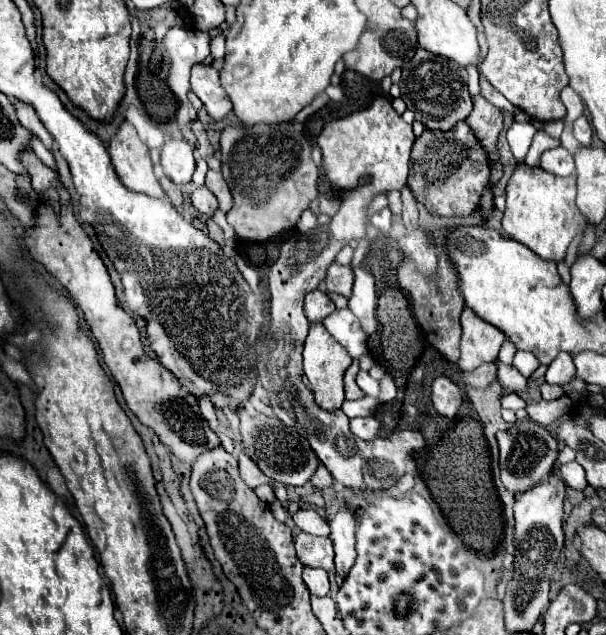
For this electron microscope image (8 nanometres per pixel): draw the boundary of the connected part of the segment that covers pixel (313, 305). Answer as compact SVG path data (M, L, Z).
M315 290L305 296L305 316L309 318L309 322L325 320L335 308L335 304L323 290Z

